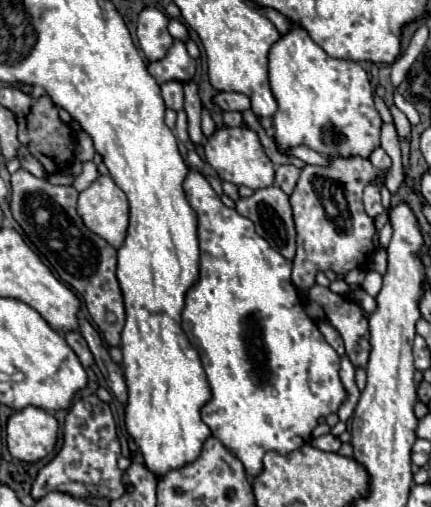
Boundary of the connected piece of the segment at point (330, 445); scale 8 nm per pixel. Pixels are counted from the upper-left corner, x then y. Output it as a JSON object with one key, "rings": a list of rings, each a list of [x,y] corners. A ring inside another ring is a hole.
{"rings":[[[324,434],[324,436],[316,438],[316,440],[312,440],[312,444],[314,444],[316,448],[320,448],[320,450],[326,450],[326,452],[338,452],[340,446],[342,446],[340,438],[336,438],[336,436],[332,436],[332,434]]]}

